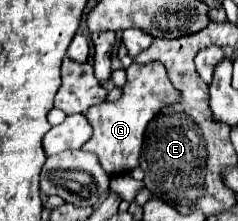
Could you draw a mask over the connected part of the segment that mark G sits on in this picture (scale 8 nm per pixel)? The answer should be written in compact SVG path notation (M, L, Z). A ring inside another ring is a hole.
M152 61L146 65L132 63L130 69L126 69L128 83L124 85L124 95L116 103L100 103L92 109L88 109L86 117L94 127L92 141L84 145L86 151L92 151L98 155L102 169L114 177L114 175L126 175L132 169L140 167L140 147L144 141L144 131L152 117L168 105L174 105L180 101L180 91L172 87L168 73L160 61Z

